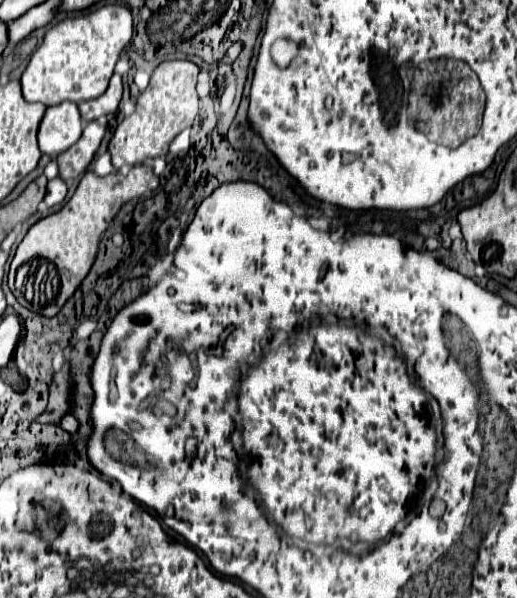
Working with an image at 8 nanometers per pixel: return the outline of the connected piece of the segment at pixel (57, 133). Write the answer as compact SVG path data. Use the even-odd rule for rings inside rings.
M64 101L46 109L38 131L38 145L42 153L58 157L62 151L72 147L80 139L80 135L82 119L78 113L78 105L72 101Z

